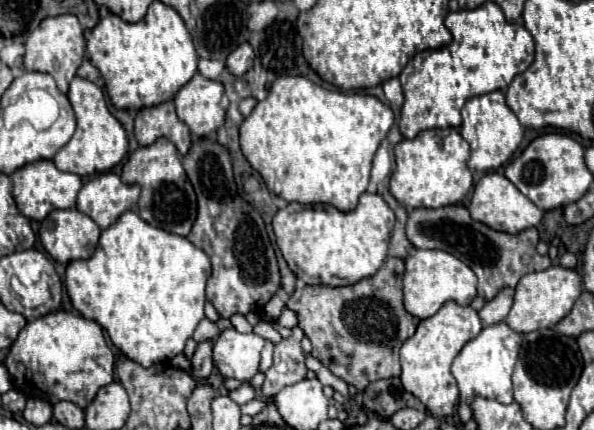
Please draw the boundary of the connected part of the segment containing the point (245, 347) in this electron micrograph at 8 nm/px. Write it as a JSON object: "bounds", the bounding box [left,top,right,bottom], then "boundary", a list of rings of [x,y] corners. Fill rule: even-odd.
{"bounds":[213,328,265,382],"boundary":[[[235,328],[223,330],[213,342],[215,368],[239,382],[251,380],[259,370],[259,354],[265,340],[257,334],[241,334]]]}

